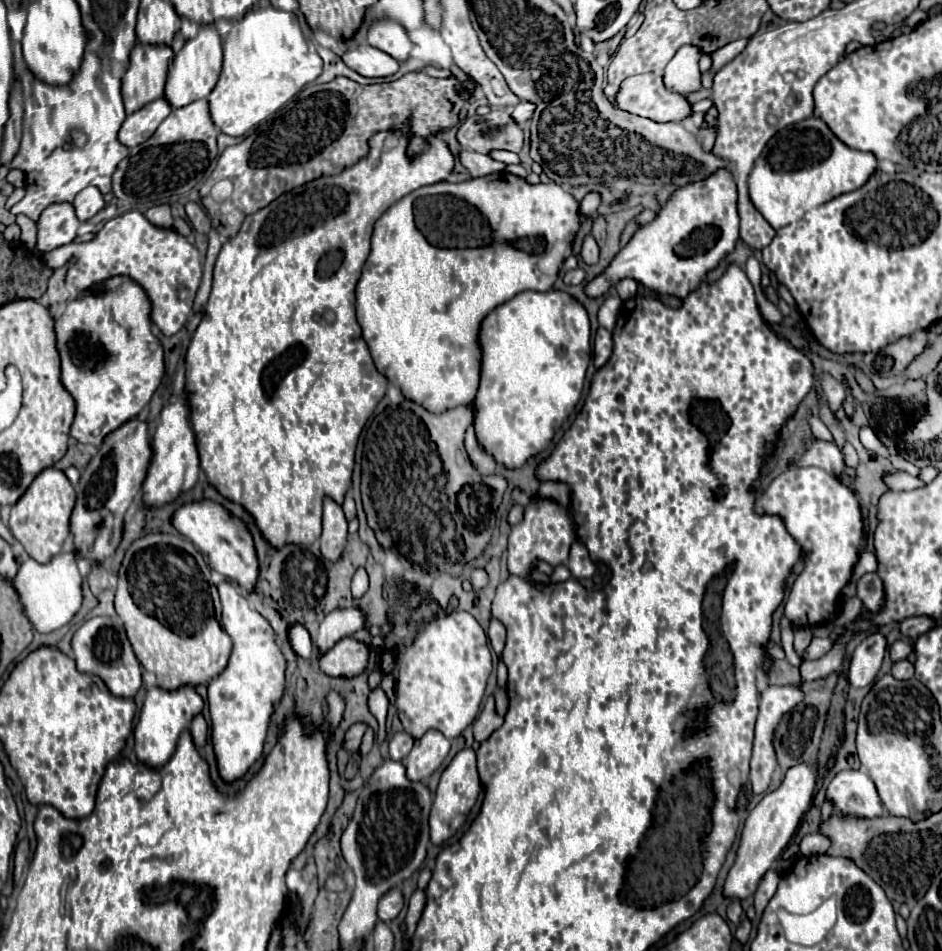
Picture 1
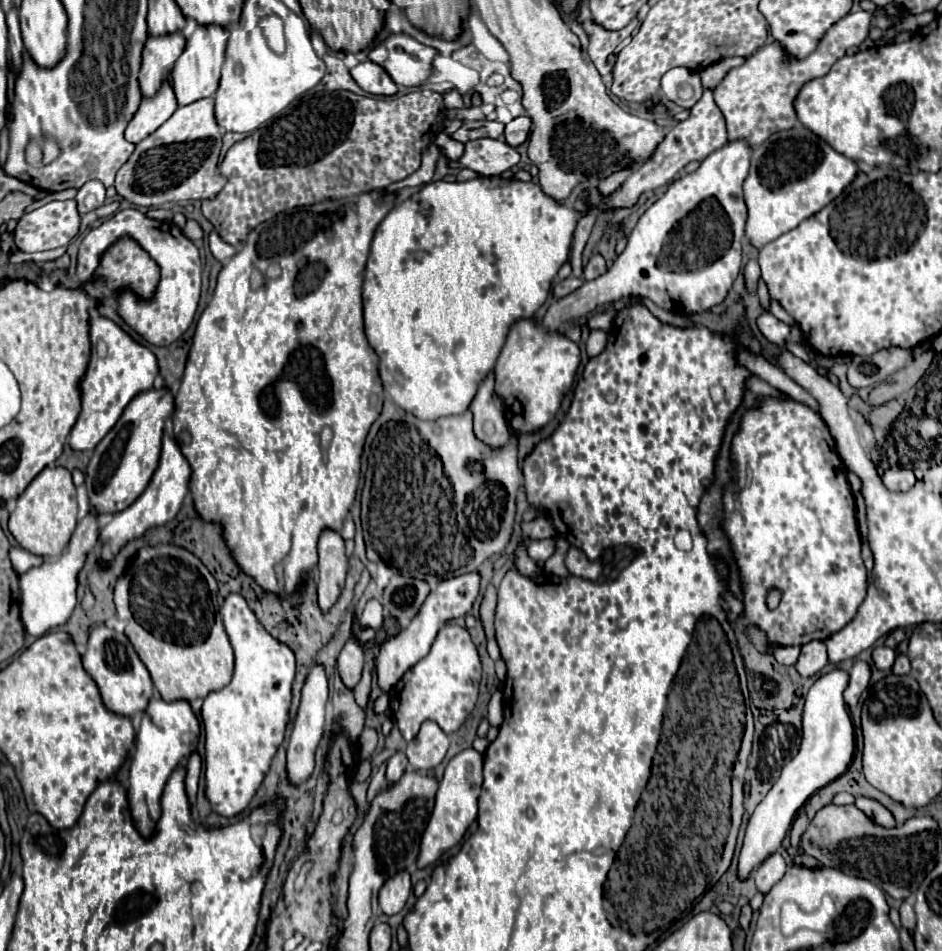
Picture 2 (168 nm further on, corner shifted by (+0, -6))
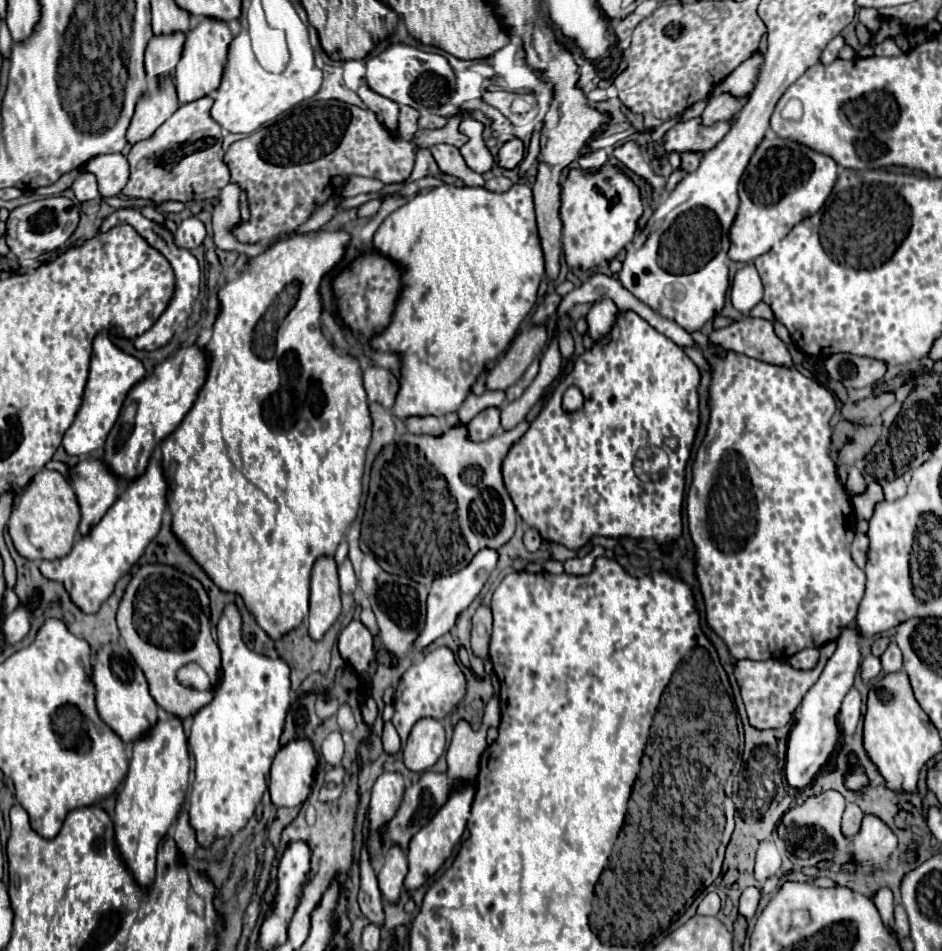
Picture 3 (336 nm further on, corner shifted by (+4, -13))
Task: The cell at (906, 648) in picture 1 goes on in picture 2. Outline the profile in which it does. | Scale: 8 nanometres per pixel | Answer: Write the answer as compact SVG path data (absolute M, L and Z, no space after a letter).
M875 647L873 649L873 665L879 671L891 669L893 661L895 661L895 651L893 649L889 649L889 647Z

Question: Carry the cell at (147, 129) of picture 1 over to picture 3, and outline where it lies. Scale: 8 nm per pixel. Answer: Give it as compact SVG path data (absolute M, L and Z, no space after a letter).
M161 82L157 92L143 94L137 102L135 116L127 130L127 142L137 144L149 138L177 108L179 100L175 94L175 86L171 82Z

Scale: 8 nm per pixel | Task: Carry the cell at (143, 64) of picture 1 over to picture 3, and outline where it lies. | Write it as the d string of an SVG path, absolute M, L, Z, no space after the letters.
M175 32L169 36L153 36L145 50L145 72L148 77L160 78L166 72L172 74L181 58L185 34Z

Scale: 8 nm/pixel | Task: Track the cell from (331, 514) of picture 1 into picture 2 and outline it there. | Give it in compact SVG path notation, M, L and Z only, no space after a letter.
M323 531L319 539L319 585L317 585L317 601L323 613L327 613L339 599L341 589L345 585L345 573L347 573L347 555L341 535L335 531Z

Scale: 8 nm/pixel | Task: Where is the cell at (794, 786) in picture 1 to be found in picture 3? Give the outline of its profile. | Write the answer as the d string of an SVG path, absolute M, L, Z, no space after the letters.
M847 628L841 632L837 640L837 650L829 658L823 674L819 680L809 688L809 692L803 696L803 702L799 706L799 718L789 734L789 744L787 744L787 766L785 766L785 778L789 782L791 790L803 790L813 784L817 774L827 768L833 760L833 754L837 750L841 732L837 726L837 714L841 708L841 702L849 688L853 686L861 652L859 652L859 642L861 636L857 634L855 628Z

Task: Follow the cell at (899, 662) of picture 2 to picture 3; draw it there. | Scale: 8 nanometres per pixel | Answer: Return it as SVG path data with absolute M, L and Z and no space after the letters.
M891 642L889 648L885 650L885 654L881 656L881 664L883 664L885 672L903 670L903 656L901 656L901 650L899 650L899 646L895 642Z

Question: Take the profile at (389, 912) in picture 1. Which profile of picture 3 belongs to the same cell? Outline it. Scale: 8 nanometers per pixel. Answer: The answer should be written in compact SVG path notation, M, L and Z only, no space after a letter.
M389 846L385 850L385 864L383 864L381 872L377 874L379 890L381 890L381 896L385 902L389 902L389 904L399 902L405 876L407 876L405 852L399 846Z

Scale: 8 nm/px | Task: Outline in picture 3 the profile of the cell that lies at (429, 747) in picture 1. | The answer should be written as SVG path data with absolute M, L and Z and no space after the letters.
M433 718L419 720L403 748L403 762L413 772L429 770L445 752L445 730Z

